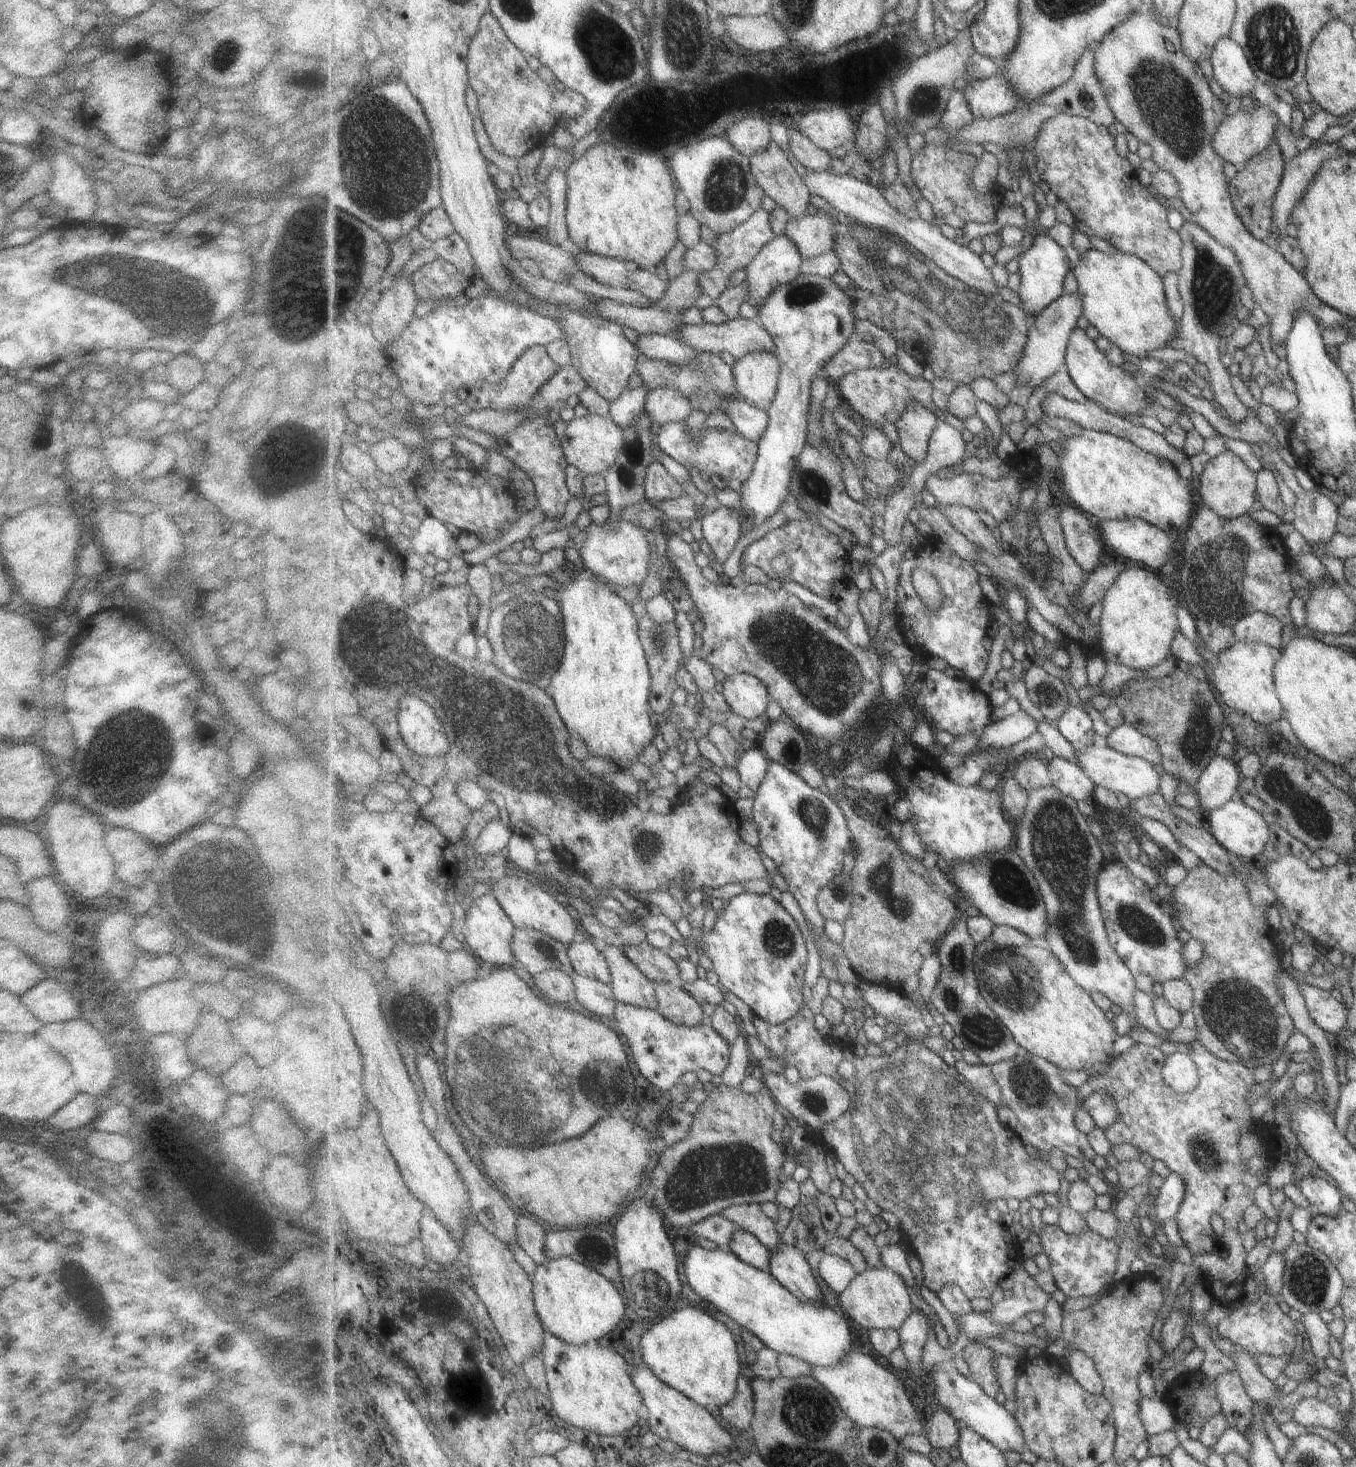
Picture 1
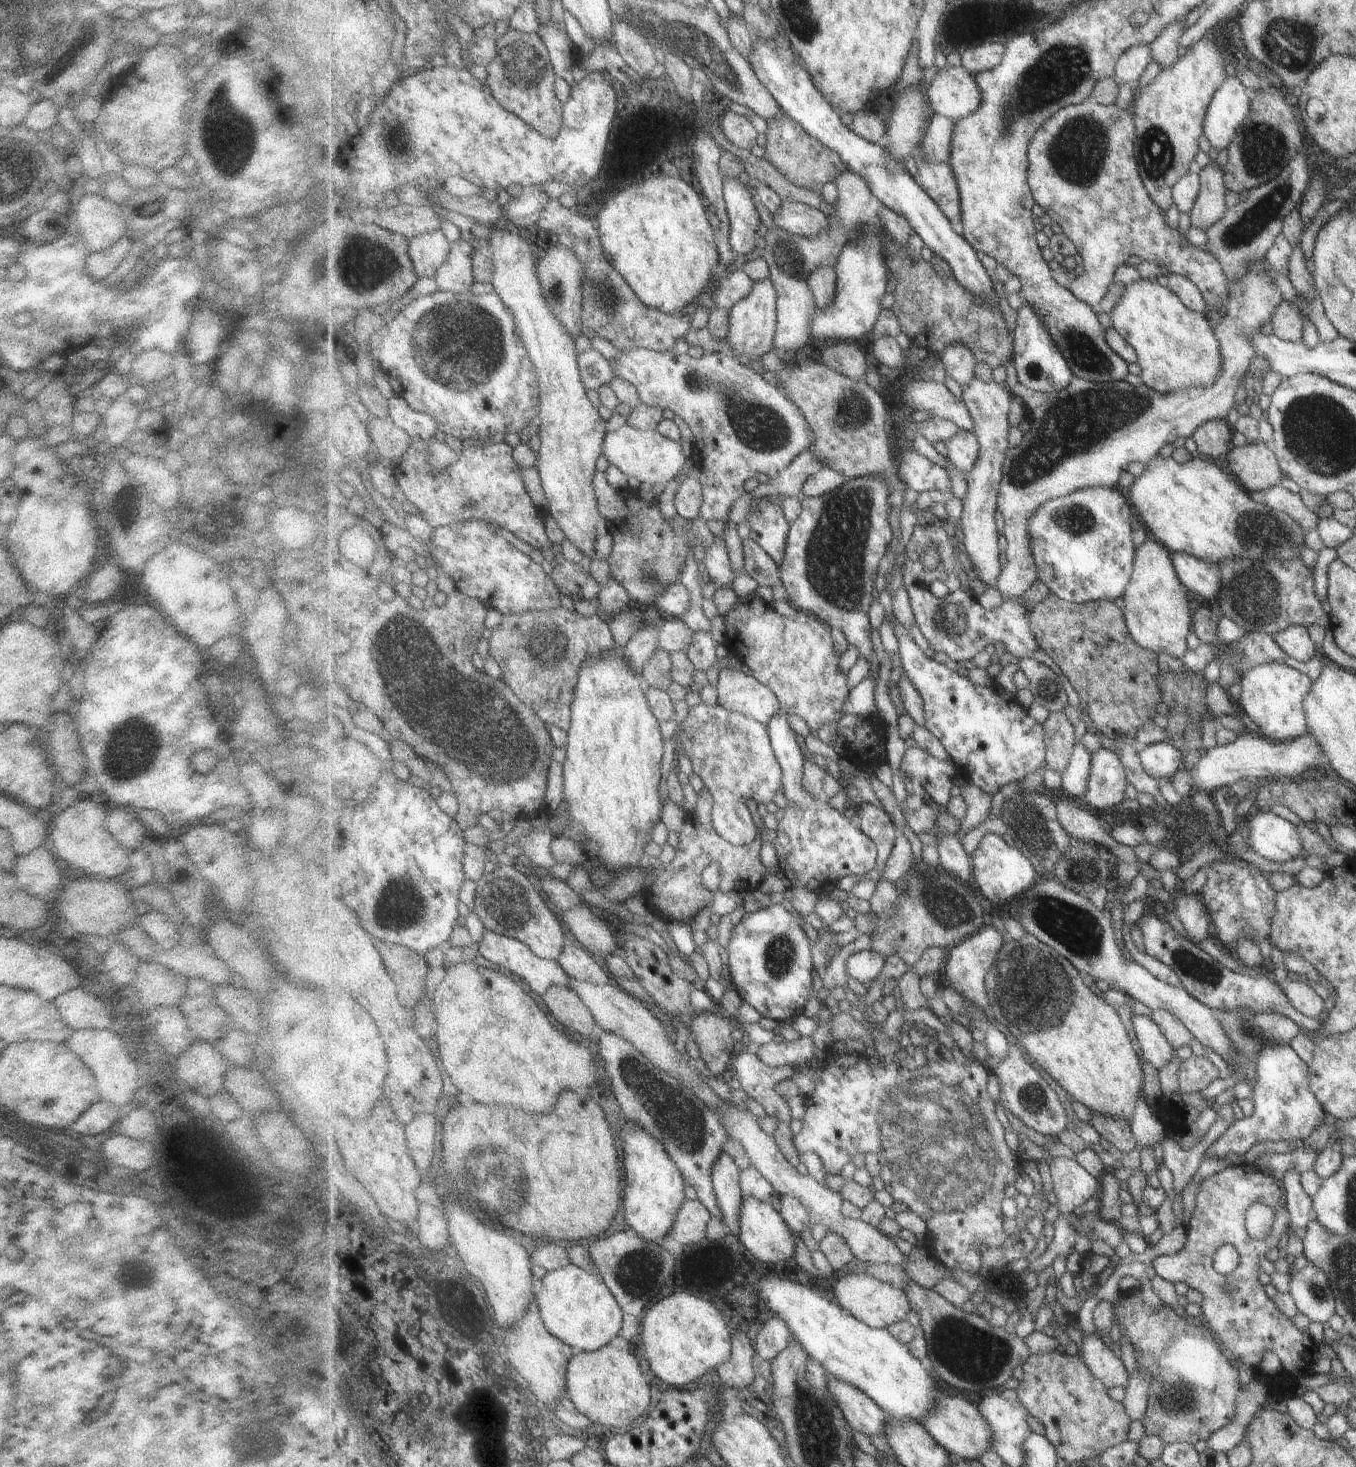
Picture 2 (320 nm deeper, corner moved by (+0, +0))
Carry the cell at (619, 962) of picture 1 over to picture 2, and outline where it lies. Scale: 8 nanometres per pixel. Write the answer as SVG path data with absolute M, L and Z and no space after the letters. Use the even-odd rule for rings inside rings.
M583 903L561 913L565 925L577 941L598 960L604 960L609 954L619 951L611 926L603 918L597 918Z

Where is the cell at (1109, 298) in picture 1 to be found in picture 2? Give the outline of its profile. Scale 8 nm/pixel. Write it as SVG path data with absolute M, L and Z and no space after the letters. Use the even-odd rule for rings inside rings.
M1141 278L1137 282L1131 282L1125 286L1125 292L1121 292L1119 300L1115 302L1113 310L1108 314L1112 321L1112 327L1135 350L1138 356L1138 365L1141 368L1142 383L1169 394L1173 390L1186 390L1193 386L1211 386L1215 378L1222 374L1223 360L1222 347L1215 336L1214 327L1211 326L1205 314L1190 310L1183 304L1171 288L1162 286L1158 282L1149 282Z

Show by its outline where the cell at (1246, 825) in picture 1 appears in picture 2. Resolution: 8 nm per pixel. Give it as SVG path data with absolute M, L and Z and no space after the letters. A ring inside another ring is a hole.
M1247 809L1245 826L1247 849L1268 861L1289 861L1302 850L1295 826L1269 811Z

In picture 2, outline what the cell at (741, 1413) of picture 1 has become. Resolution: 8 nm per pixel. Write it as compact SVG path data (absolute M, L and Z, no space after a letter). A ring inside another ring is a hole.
M734 1327L732 1346L731 1357L716 1369L717 1375L725 1388L750 1389L751 1383L759 1375L756 1349L749 1336Z

